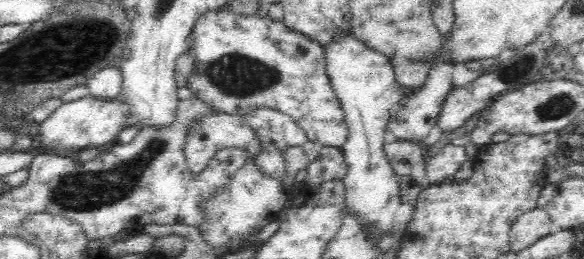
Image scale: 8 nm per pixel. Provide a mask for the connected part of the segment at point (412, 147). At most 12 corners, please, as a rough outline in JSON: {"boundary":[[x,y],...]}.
{"boundary":[[424,143],[383,144],[392,170],[408,176],[424,162]]}

